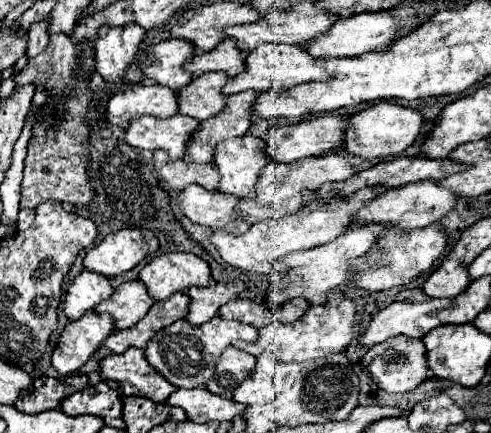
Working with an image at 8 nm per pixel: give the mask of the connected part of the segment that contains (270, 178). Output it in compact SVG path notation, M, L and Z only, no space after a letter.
M322 155L322 157L306 157L294 163L268 163L258 177L256 185L256 197L254 199L240 199L236 205L236 211L240 217L248 223L254 225L264 219L278 219L290 213L296 213L302 207L302 189L316 191L324 183L332 181L344 181L350 175L354 175L354 169L348 165L348 161L342 155Z

